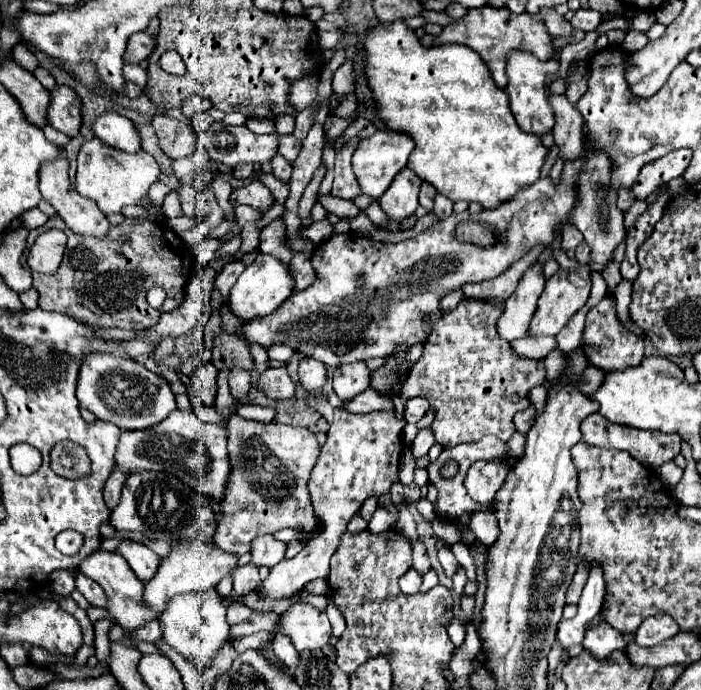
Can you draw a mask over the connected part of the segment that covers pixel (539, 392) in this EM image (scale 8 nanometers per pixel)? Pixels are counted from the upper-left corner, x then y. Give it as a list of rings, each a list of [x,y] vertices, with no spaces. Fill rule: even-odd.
[[[541,385],[541,387],[531,389],[529,401],[535,405],[535,409],[537,409],[537,411],[541,411],[541,407],[545,405],[545,395],[547,395],[547,391],[545,391],[545,387],[543,387],[543,385]]]

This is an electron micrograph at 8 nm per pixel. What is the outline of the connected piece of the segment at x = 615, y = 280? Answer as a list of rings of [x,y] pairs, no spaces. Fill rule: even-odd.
[[[625,241],[619,245],[619,249],[615,249],[615,263],[607,265],[603,279],[607,281],[607,295],[603,297],[603,301],[595,307],[589,309],[587,313],[585,327],[583,330],[583,347],[585,355],[589,355],[589,363],[593,367],[599,367],[601,371],[619,371],[623,367],[631,367],[631,365],[639,365],[643,359],[643,351],[645,351],[645,343],[641,337],[637,337],[635,333],[631,333],[627,327],[621,325],[615,313],[615,287],[621,283],[621,275],[619,275],[619,263],[623,259],[623,245]]]

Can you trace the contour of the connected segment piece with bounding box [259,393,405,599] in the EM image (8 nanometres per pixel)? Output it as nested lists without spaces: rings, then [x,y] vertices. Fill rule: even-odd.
[[[311,393],[307,405],[315,409],[331,427],[327,441],[321,447],[321,457],[309,477],[309,493],[315,515],[321,523],[321,533],[313,535],[299,555],[277,563],[269,577],[261,583],[259,591],[267,597],[291,597],[301,591],[305,583],[313,579],[325,579],[329,575],[329,559],[341,543],[341,535],[347,531],[347,523],[359,513],[367,497],[379,497],[391,493],[391,485],[399,481],[399,461],[403,451],[403,427],[405,419],[397,419],[395,411],[375,411],[367,415],[353,415],[337,411],[325,397]]]

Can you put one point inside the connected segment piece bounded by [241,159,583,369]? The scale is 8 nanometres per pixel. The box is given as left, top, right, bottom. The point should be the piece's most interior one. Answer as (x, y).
(335, 320)

